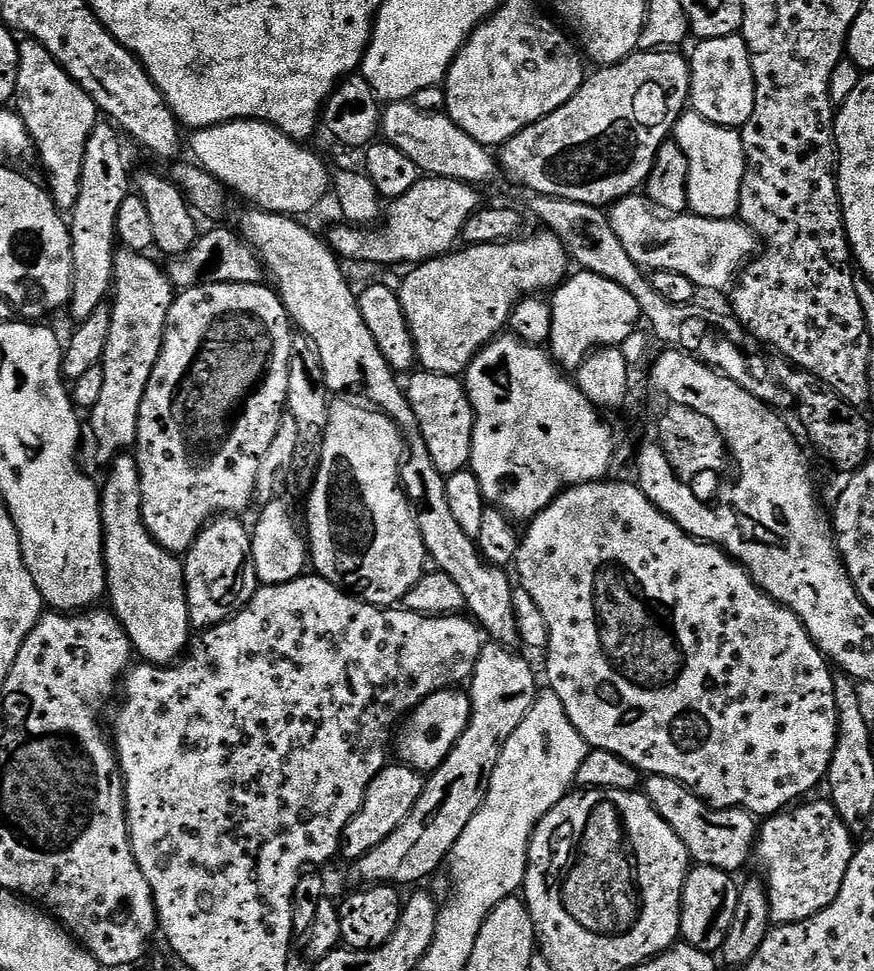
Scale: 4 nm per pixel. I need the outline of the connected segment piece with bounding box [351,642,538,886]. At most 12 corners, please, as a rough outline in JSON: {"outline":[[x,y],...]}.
{"outline":[[488,642],[468,725],[410,814],[351,865],[360,886],[416,884],[482,806],[537,698],[532,668]]}

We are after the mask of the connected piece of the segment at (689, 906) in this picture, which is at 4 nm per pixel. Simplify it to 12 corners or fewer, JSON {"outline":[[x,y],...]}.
{"outline":[[714,866],[689,867],[683,943],[719,953],[740,890]]}

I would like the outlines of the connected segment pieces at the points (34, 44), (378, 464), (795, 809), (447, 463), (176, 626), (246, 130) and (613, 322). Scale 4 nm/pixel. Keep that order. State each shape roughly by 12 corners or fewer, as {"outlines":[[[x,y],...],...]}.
{"outlines":[[[21,39],[14,108],[60,210],[78,202],[98,109]],[[326,412],[306,543],[315,575],[379,608],[429,559],[400,487],[406,440]],[[827,799],[765,819],[772,924],[830,906],[854,832]],[[420,370],[406,384],[445,478],[472,454],[472,403],[457,377]],[[140,472],[99,485],[106,600],[133,653],[190,642],[184,565],[146,530]],[[261,120],[191,133],[191,159],[262,212],[330,192],[301,141]],[[580,270],[550,296],[547,347],[564,370],[642,320],[618,282]]]}

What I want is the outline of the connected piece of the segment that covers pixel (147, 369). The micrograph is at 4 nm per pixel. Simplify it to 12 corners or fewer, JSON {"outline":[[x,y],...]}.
{"outline":[[143,252],[112,257],[92,464],[133,443],[174,287]]}

